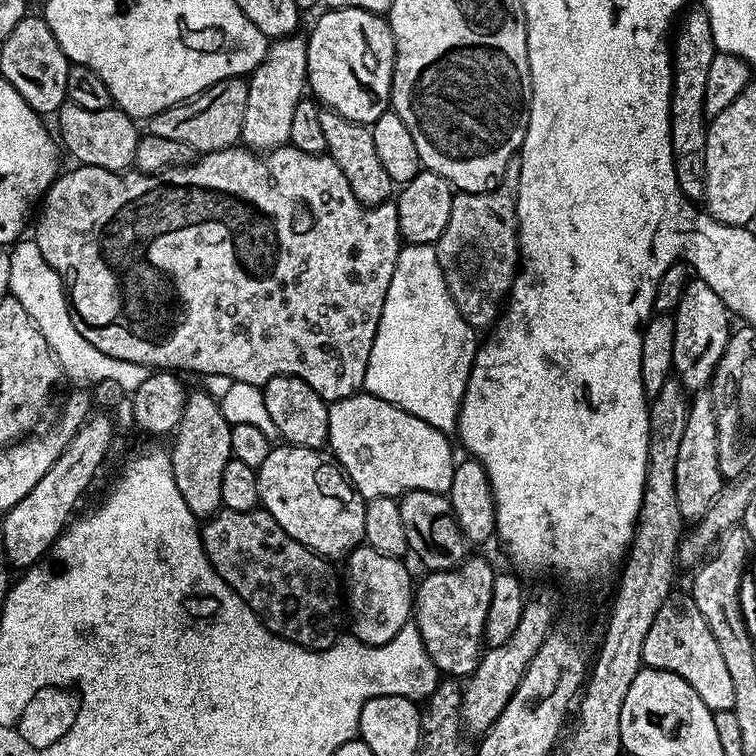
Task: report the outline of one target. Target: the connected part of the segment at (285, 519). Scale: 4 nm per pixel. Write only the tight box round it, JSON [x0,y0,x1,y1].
[256,442,366,558]

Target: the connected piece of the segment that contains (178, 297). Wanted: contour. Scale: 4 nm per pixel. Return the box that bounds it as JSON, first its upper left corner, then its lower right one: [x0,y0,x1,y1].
[34,146,402,402]

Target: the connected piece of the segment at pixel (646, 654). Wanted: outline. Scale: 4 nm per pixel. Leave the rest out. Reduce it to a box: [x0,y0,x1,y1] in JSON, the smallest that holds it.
[642,594,734,712]

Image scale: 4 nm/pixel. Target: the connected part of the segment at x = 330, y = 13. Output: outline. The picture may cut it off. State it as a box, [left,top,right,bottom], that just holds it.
[306,8,396,126]

